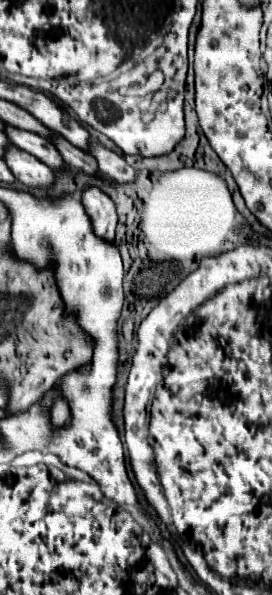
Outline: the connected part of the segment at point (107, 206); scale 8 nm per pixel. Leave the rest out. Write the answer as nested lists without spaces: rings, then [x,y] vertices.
[[[86,186],[82,190],[82,204],[92,220],[94,232],[106,240],[112,240],[118,220],[112,198],[108,198],[108,194],[96,186]]]

